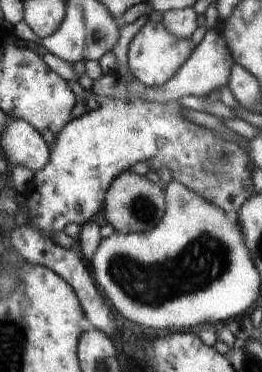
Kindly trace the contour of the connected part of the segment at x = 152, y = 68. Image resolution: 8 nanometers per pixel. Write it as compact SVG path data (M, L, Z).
M147 21L128 43L128 68L133 78L145 86L160 86L167 83L179 68L191 57L194 46L191 39L181 39L165 29L162 22Z

